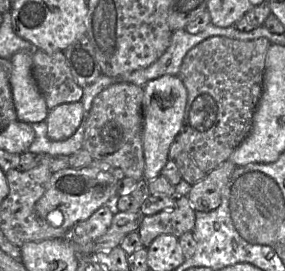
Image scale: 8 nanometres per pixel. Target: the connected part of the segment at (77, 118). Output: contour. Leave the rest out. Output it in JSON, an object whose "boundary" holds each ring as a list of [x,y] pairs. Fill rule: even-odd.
{"boundary":[[[81,101],[64,103],[51,109],[45,120],[49,138],[63,141],[71,137],[82,122],[83,112]]]}

